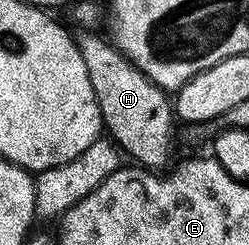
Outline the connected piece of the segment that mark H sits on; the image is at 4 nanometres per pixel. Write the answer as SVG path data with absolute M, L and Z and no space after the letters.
M80 28L75 31L74 37L98 100L103 129L112 133L111 141L125 155L128 153L135 165L153 172L163 171L169 165L168 157L172 154L173 103L169 95L155 86L107 37L99 38L94 33L93 29Z

